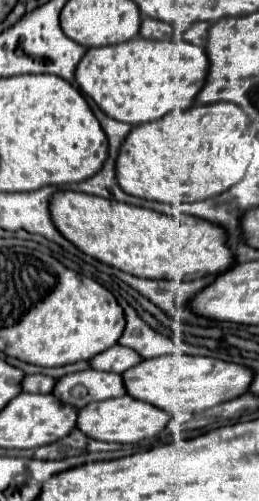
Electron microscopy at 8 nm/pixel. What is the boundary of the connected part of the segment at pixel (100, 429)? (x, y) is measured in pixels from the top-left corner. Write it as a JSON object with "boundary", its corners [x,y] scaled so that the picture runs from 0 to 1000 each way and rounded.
{"boundary":[[[467,790],[467,794],[421,794],[398,802],[351,802],[336,814],[305,818],[297,854],[328,862],[359,878],[398,882],[459,882],[459,886],[521,886],[560,874],[606,870],[653,842],[668,826],[645,818],[622,818],[575,802],[529,798],[514,790]]]}

